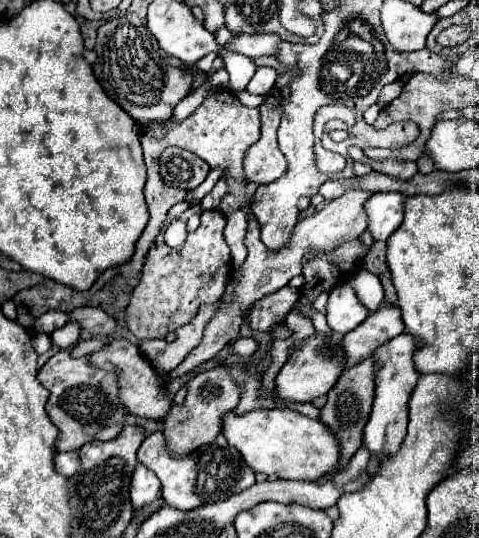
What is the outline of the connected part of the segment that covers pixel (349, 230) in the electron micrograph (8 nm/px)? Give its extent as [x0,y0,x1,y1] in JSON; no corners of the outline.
[161,189,371,385]

